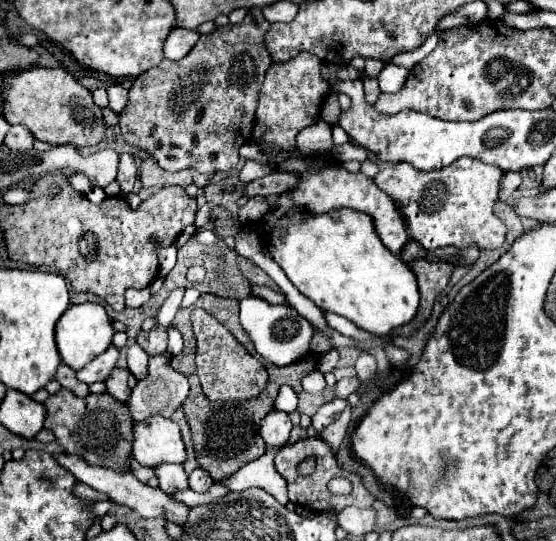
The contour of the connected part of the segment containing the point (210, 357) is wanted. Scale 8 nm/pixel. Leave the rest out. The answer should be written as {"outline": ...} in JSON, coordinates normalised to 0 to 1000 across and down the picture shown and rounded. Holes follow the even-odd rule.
{"outline":[[[362,569],[347,573],[344,595],[354,627],[353,682],[369,732],[390,743],[444,739],[466,732],[466,725],[484,706],[484,691],[469,665],[444,654],[444,647],[419,625],[419,617],[369,573]],[[451,706],[459,706],[462,717],[451,717]]]}

